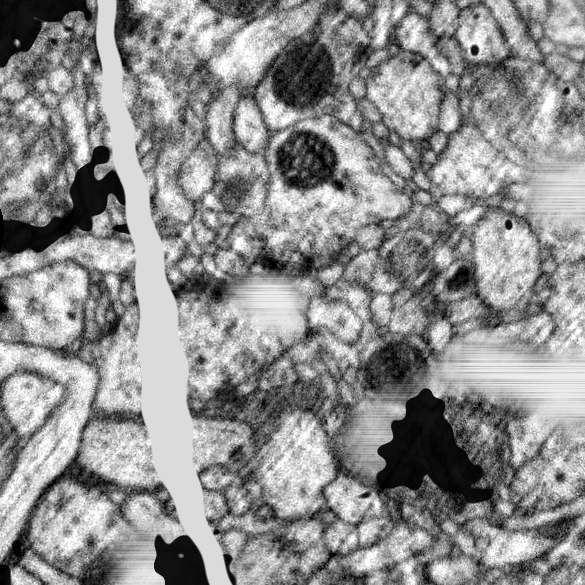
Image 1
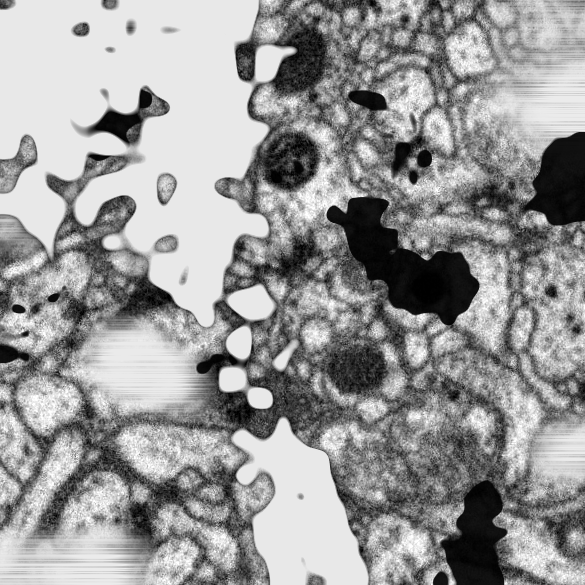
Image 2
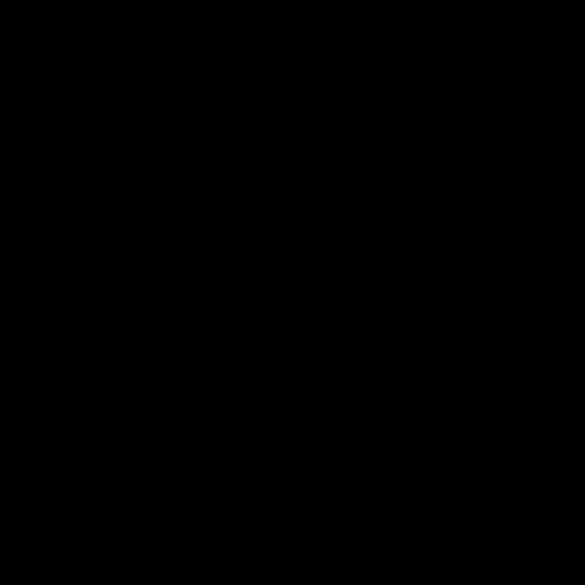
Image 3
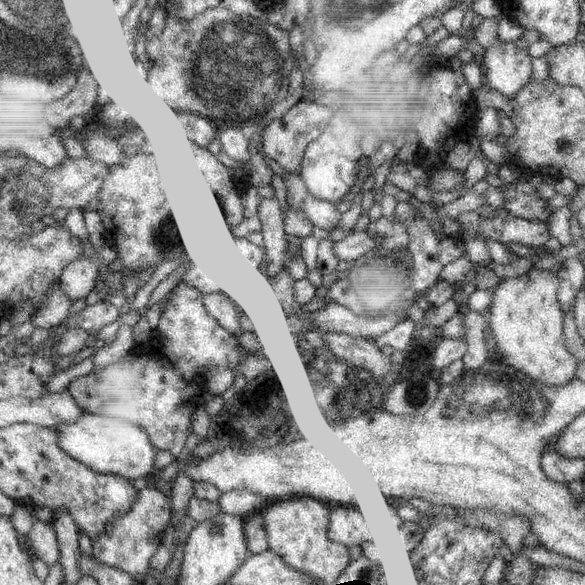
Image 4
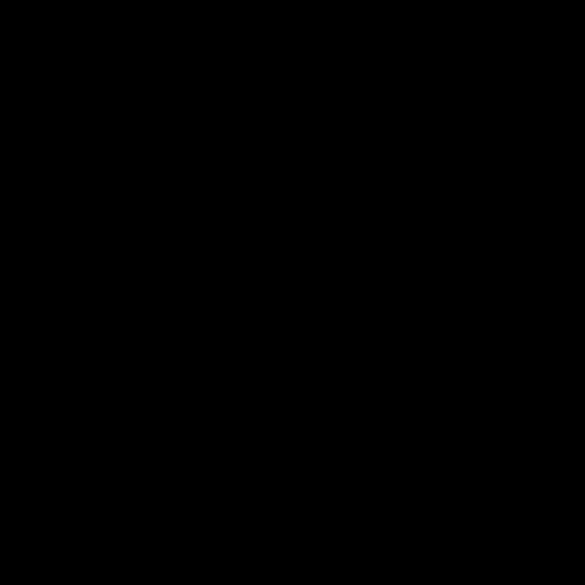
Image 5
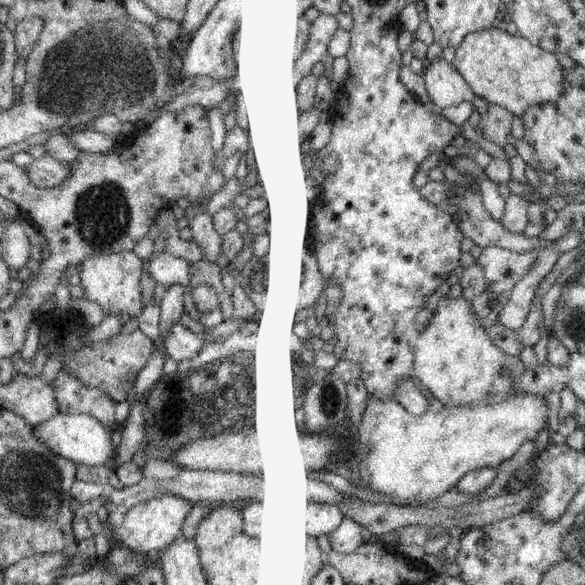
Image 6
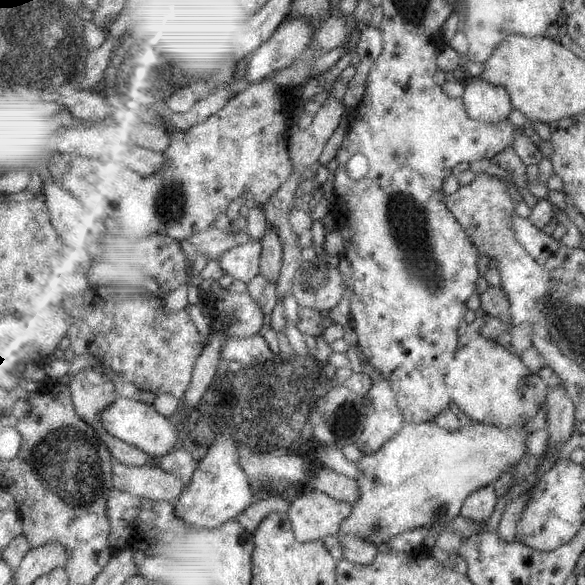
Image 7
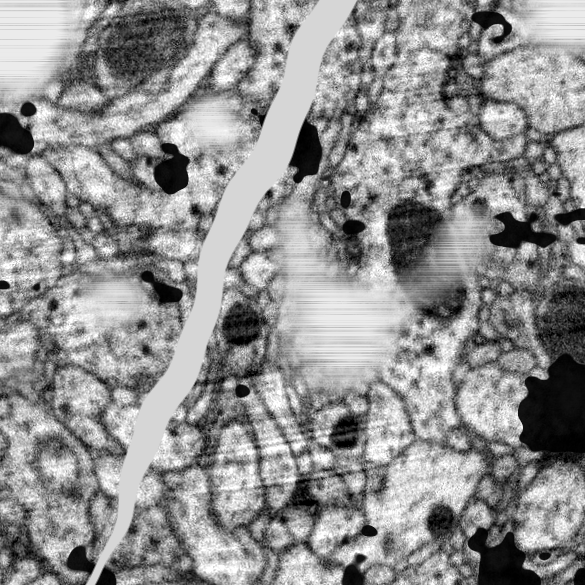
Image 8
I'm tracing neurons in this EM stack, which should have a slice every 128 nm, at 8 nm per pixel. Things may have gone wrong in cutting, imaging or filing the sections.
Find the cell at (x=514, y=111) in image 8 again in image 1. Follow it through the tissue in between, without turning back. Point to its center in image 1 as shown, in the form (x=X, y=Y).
(x=478, y=33)

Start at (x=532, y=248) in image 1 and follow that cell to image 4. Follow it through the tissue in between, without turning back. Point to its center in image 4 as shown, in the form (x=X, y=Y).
(x=527, y=325)

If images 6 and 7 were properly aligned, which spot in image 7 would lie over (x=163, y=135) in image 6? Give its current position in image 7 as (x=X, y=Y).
(x=238, y=126)

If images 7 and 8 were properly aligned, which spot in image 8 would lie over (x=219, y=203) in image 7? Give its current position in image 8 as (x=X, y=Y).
(x=202, y=203)

